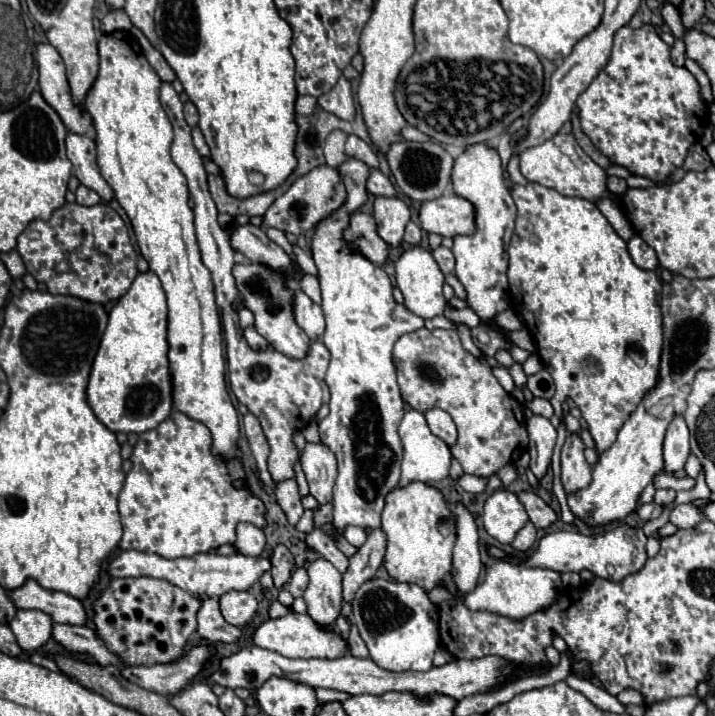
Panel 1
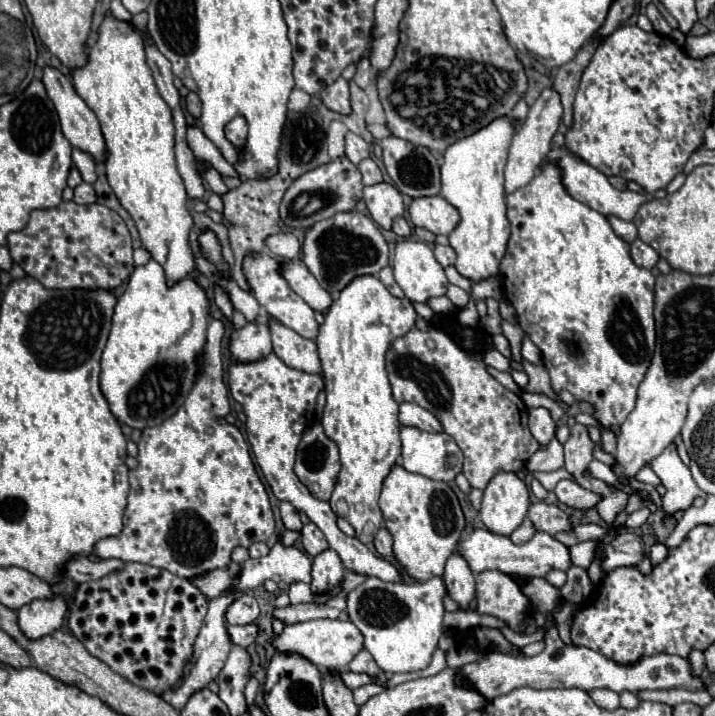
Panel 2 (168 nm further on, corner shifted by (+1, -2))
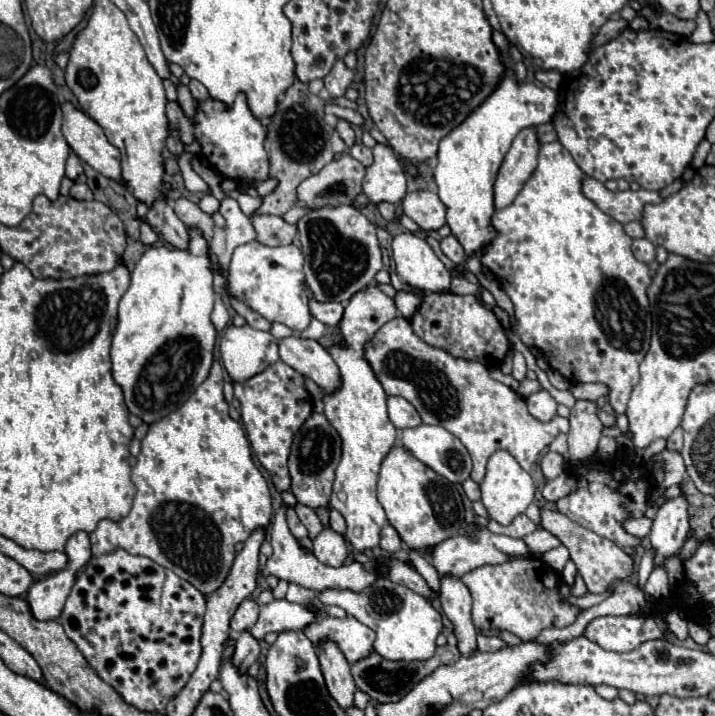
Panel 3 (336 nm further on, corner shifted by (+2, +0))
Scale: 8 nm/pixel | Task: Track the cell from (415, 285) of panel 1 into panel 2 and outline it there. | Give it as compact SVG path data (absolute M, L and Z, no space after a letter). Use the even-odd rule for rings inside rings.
M401 240L395 248L393 272L397 284L403 288L405 298L411 302L427 304L435 296L447 292L449 280L435 260L433 250L421 240Z

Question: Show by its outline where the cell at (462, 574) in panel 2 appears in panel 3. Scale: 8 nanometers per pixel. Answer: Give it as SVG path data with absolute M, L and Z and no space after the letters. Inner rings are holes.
M444 576L440 584L440 602L446 618L454 626L454 636L458 640L458 650L464 658L470 658L476 652L476 636L478 630L472 624L470 608L472 608L472 596L468 588L452 576Z

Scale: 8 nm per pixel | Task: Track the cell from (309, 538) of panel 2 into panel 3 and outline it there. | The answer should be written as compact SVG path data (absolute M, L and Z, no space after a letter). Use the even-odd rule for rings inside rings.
M296 504L296 506L294 506L294 510L296 510L298 518L302 520L302 524L308 528L310 538L316 538L316 536L324 530L322 520L318 518L318 514L316 514L312 508L308 508L308 506L304 506L304 504Z

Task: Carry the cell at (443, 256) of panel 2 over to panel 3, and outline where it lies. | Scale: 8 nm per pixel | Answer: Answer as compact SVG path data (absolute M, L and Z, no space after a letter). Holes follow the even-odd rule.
M454 236L442 238L442 240L440 240L440 246L442 246L442 252L444 252L454 264L464 264L464 262L466 262L464 248L460 246L460 242L458 242Z

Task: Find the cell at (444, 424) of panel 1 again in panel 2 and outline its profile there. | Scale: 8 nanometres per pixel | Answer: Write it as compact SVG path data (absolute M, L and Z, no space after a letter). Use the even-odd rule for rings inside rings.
M411 402L399 406L399 422L403 426L415 426L423 432L443 432L441 422L437 420L437 416L433 416L433 412Z

